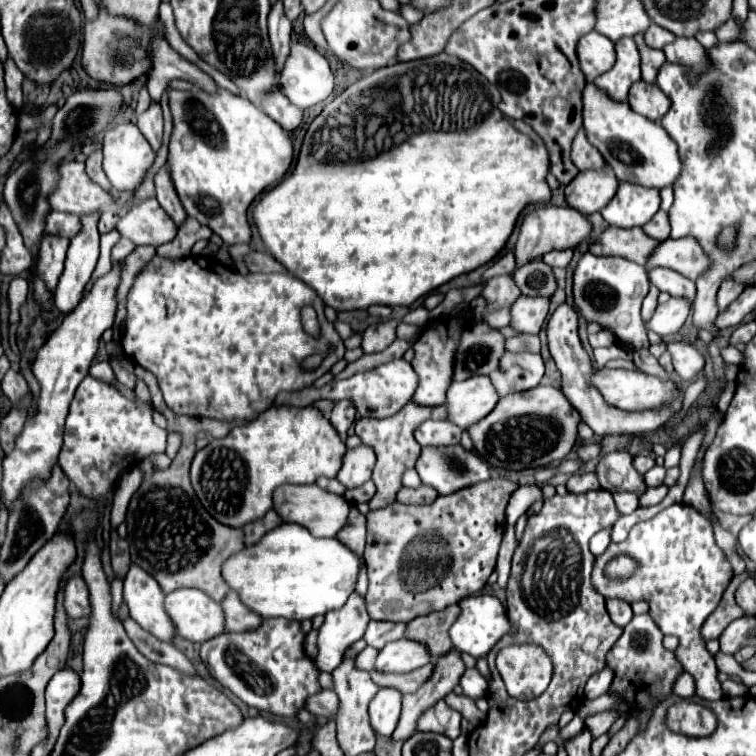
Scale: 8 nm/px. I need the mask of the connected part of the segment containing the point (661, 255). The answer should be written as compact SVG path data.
M667 238L645 264L647 270L655 266L667 266L685 278L695 280L709 270L709 258L705 258L705 250L701 250L701 244L695 238Z

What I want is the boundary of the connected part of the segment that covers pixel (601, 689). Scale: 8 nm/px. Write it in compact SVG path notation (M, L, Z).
M603 668L601 672L593 674L593 676L589 678L587 686L585 686L585 698L587 698L587 700L595 700L597 696L605 694L605 692L609 690L611 682L613 682L613 672L611 672L609 668Z

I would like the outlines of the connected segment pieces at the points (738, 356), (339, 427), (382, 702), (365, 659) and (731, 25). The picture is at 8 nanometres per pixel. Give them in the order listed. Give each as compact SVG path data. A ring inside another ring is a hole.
M731 345L721 348L720 352L726 363L739 365L743 362L743 353Z
M337 402L335 404L335 408L331 412L331 424L335 426L335 430L339 432L341 438L347 438L347 430L353 424L355 414L357 414L357 410L355 410L353 402Z
M379 688L377 696L373 696L369 704L369 718L371 726L377 734L391 736L399 716L401 716L401 692L399 690L389 690L389 688Z
M367 646L359 656L357 656L357 666L361 668L361 670L371 670L373 668L373 662L375 662L375 658L377 658L377 650L375 648L371 648L371 646Z
M733 18L729 22L725 22L723 26L719 26L715 30L719 42L735 42L737 40L737 24L733 22Z

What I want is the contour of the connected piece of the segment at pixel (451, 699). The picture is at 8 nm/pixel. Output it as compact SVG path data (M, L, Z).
M449 692L445 696L445 702L451 706L451 708L457 708L461 712L463 718L467 718L473 726L479 726L481 722L485 722L485 714L479 712L479 708L475 706L475 702L469 698L469 696L459 696L455 692Z

